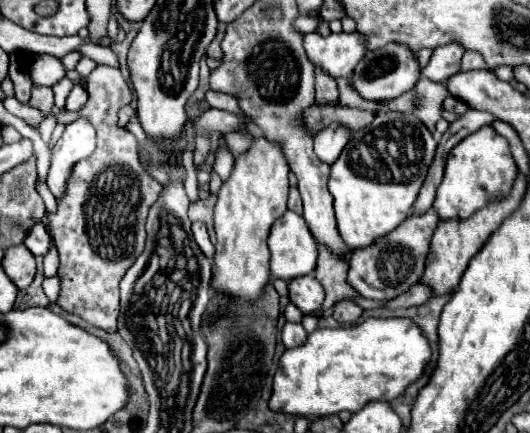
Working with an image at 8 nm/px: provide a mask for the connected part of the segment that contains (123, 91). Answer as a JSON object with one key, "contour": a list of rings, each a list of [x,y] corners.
{"contour":[[[98,66],[92,70],[92,74],[86,78],[88,84],[88,104],[76,114],[76,112],[59,112],[56,114],[58,122],[72,122],[80,114],[88,118],[96,132],[98,132],[98,146],[90,158],[80,160],[66,182],[66,192],[58,200],[56,212],[48,214],[48,226],[52,232],[52,238],[58,248],[58,278],[60,278],[60,296],[58,296],[58,306],[62,306],[66,312],[82,316],[86,322],[108,330],[116,332],[116,318],[118,318],[118,284],[126,270],[134,264],[134,260],[140,256],[144,250],[144,222],[148,216],[148,208],[156,202],[162,184],[156,182],[142,166],[138,158],[138,142],[136,138],[124,130],[118,128],[118,108],[124,104],[130,104],[130,88],[128,82],[122,78],[118,68],[112,66]]]}

